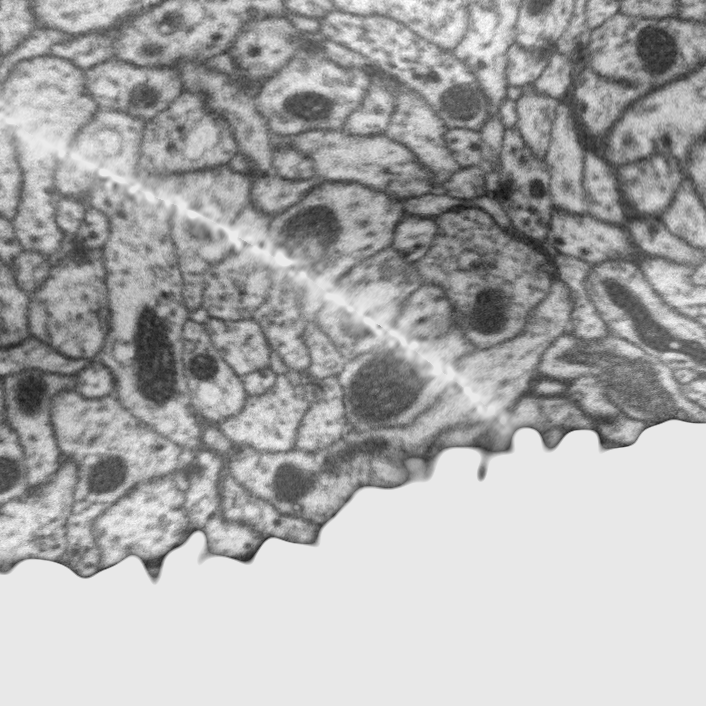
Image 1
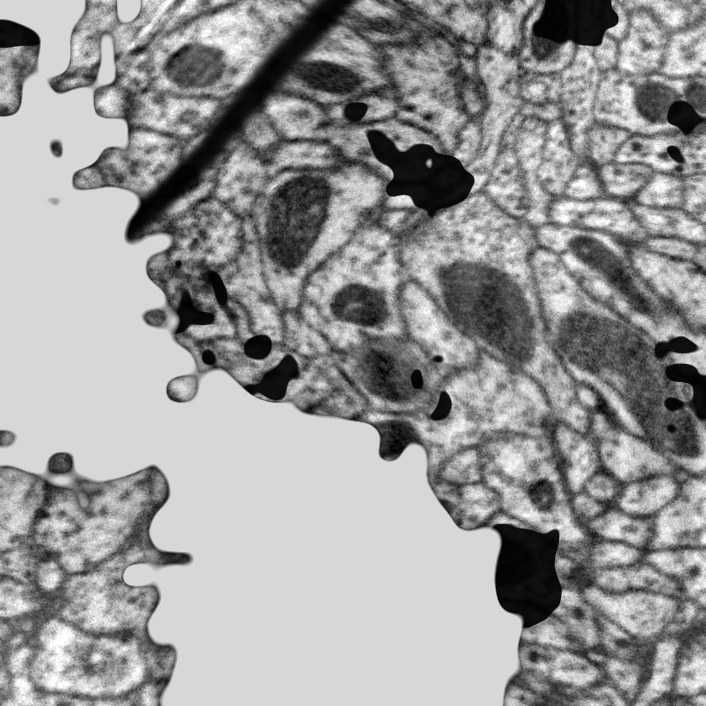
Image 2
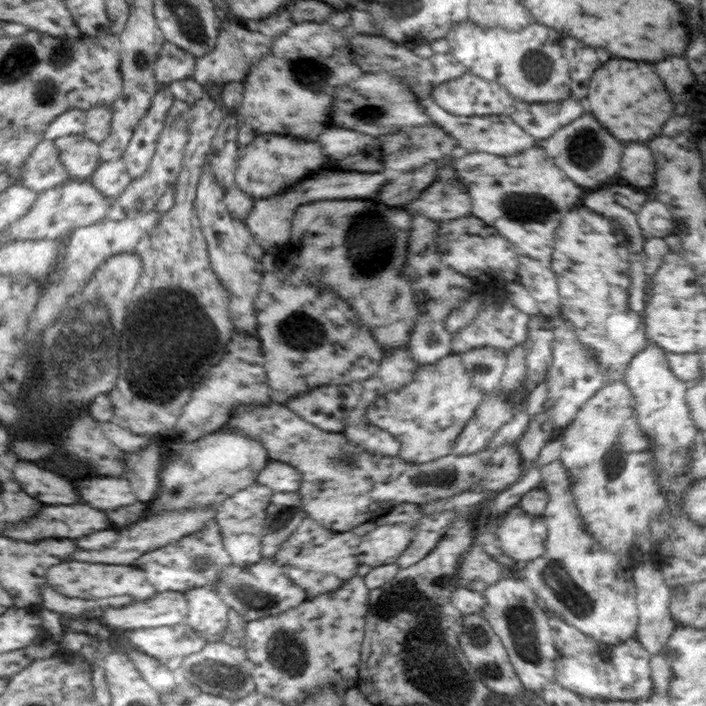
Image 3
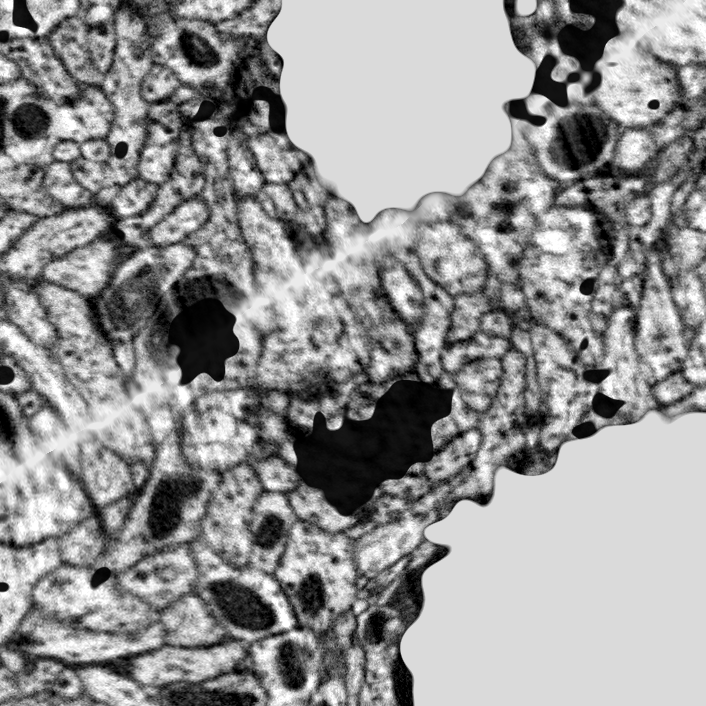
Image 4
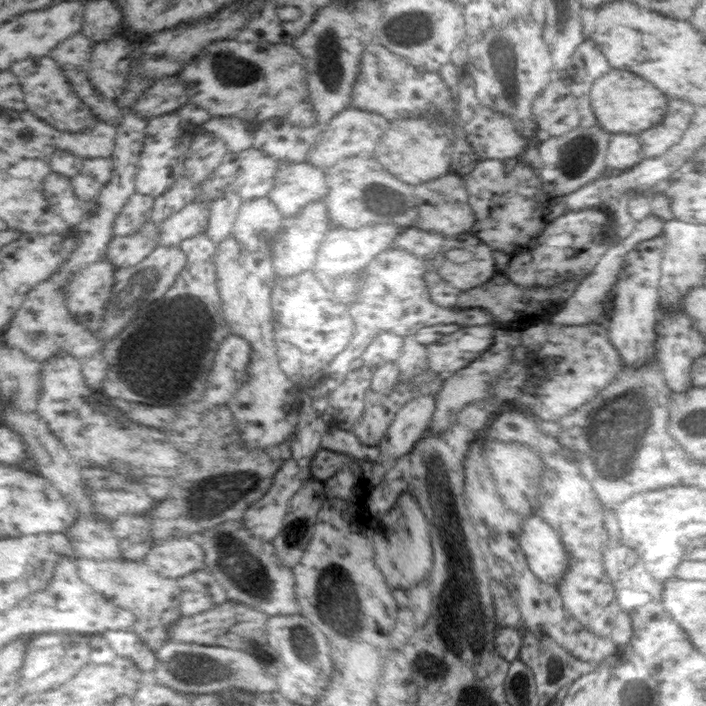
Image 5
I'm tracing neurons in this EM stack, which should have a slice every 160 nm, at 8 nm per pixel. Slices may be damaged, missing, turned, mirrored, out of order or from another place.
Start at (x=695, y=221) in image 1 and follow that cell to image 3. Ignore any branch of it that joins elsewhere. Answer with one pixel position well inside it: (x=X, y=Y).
(x=40, y=170)

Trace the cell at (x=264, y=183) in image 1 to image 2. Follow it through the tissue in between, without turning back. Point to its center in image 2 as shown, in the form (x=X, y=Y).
(x=311, y=155)

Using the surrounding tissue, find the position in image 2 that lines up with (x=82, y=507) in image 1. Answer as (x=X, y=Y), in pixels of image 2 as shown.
(x=53, y=497)

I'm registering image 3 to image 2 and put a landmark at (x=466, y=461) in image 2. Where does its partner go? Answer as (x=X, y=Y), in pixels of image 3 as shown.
(x=259, y=468)

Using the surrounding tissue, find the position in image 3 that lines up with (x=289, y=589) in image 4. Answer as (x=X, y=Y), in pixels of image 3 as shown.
(x=290, y=575)

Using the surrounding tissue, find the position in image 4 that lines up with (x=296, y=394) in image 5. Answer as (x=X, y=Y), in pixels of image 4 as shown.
(x=276, y=400)

